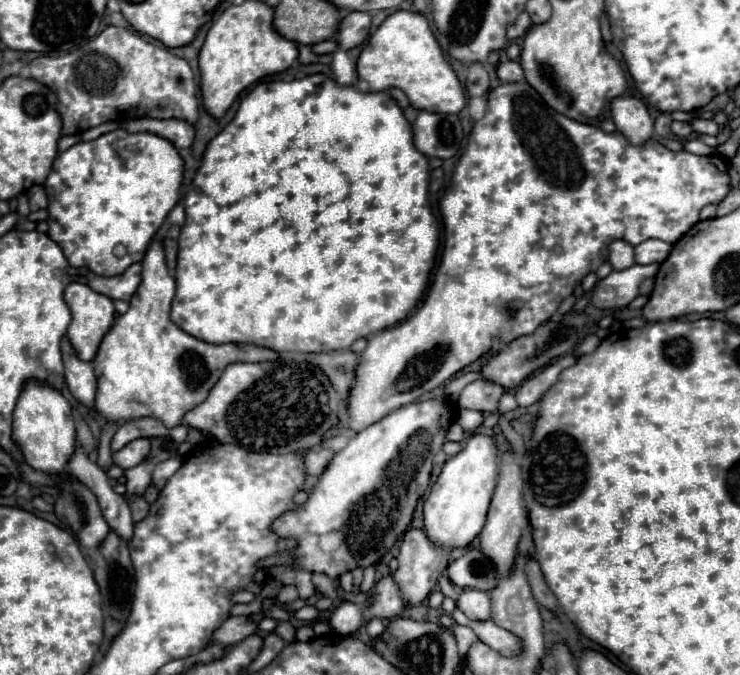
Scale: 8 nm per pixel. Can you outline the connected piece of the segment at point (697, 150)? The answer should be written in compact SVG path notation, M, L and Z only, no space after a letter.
M688 138L686 142L684 142L684 150L686 152L692 152L692 154L698 154L698 156L710 156L710 154L714 154L714 148L710 148L710 146L706 146L702 140L698 140L698 138Z

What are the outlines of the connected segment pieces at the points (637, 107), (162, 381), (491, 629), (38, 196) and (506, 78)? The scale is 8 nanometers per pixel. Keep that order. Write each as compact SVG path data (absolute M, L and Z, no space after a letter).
M618 96L610 100L610 116L628 142L640 144L652 138L654 120L640 98L634 96Z
M154 238L142 260L142 282L130 298L126 314L118 316L102 338L94 358L98 378L96 412L112 422L126 422L152 416L174 428L182 416L198 406L216 384L216 378L232 362L262 362L278 358L270 348L254 344L208 344L180 330L170 320L170 302L174 298L174 278L168 274L162 240Z
M458 608L452 612L452 618L456 620L456 624L472 628L480 642L492 646L494 650L500 650L500 654L512 654L512 650L516 650L516 638L512 638L512 634L508 634L508 630L496 626L492 620L488 620L488 622L472 622Z
M32 186L28 190L28 198L30 198L30 210L46 208L46 192L42 186Z
M508 60L508 62L500 62L496 68L496 74L502 82L522 82L524 80L524 72L522 66L516 60Z

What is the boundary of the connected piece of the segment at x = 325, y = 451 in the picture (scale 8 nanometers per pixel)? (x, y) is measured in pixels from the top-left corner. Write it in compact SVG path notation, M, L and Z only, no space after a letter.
M316 448L316 450L310 450L304 454L304 464L306 464L306 470L310 476L316 476L320 478L320 474L326 470L326 466L330 464L334 452L330 448Z

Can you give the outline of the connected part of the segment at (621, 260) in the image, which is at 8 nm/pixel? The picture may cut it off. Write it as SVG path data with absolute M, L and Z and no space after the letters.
M614 240L608 246L608 260L614 270L626 270L634 264L634 246L624 240Z

